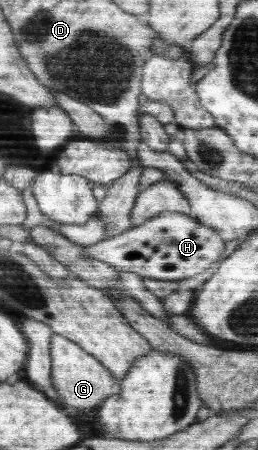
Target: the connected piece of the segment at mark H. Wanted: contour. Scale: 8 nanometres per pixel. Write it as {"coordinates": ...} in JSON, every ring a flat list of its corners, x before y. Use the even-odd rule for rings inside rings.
{"coordinates":[[163,213,158,217,152,218,148,223,138,227,132,227,131,230,124,232,122,235,114,236,109,240,102,240,90,247,84,247,82,255,92,260,106,262,109,266,121,272,128,272,139,275,144,278,154,278,155,280,182,280,196,276,204,270,208,270,214,262,223,260,220,255,224,252,225,244,219,238,215,228,198,223,192,216,181,213]]}

